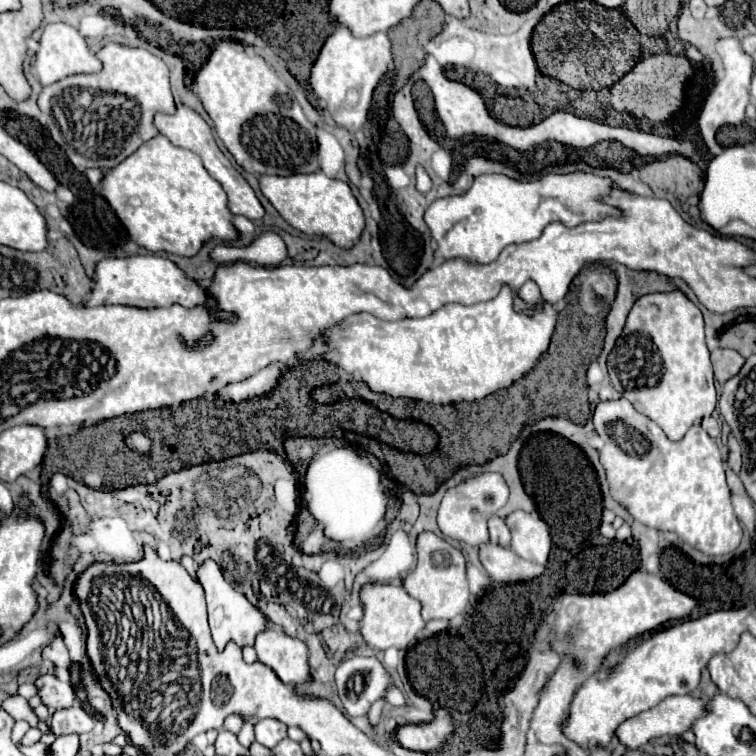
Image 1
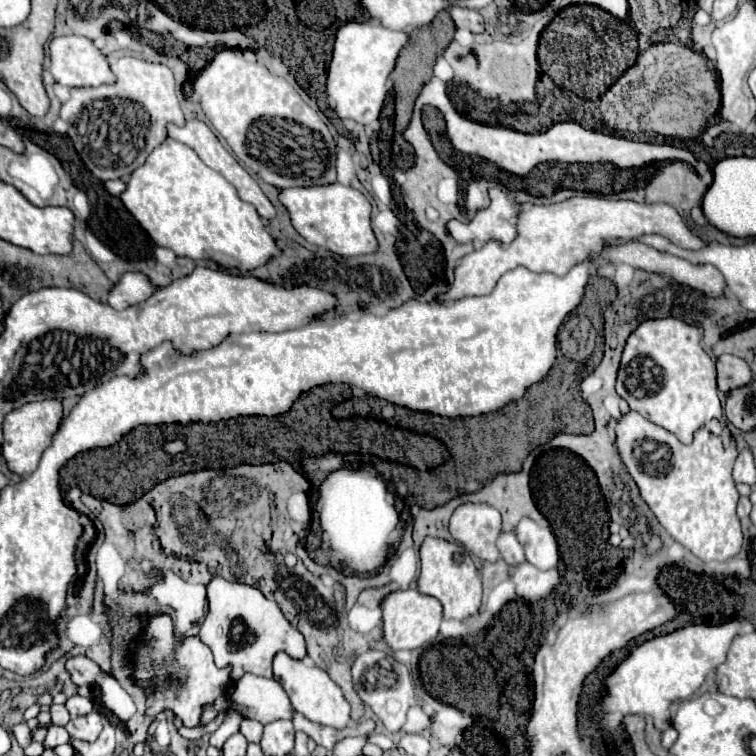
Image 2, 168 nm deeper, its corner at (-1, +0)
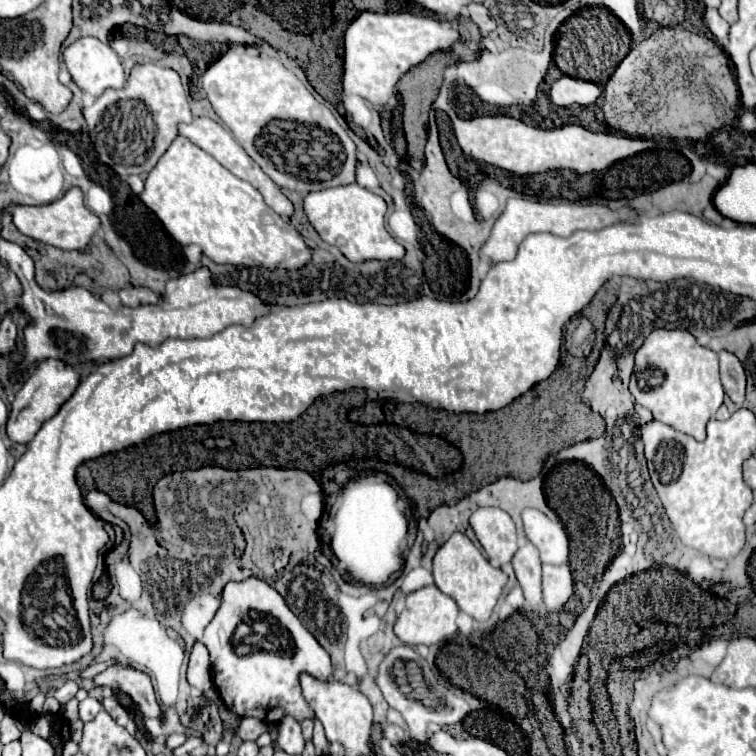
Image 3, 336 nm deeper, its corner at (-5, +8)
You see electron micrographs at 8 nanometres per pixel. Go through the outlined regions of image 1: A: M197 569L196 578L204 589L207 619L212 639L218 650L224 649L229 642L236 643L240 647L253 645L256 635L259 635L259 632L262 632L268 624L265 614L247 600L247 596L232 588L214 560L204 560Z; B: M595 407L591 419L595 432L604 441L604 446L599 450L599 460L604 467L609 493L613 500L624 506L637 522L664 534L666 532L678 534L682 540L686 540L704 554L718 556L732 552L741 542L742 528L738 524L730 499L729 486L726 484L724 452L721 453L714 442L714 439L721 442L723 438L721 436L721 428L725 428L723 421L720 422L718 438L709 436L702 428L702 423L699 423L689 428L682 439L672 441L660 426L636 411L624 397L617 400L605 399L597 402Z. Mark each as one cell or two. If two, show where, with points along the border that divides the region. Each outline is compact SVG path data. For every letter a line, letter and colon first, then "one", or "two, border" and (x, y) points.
A: one
B: one

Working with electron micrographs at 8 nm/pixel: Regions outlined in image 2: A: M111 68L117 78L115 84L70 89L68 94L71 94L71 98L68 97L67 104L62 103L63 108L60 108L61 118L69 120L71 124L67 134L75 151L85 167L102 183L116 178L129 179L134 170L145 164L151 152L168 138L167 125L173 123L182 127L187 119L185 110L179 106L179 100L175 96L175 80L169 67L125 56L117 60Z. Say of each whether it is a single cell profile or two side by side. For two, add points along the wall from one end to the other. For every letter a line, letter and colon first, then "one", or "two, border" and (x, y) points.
A: one

